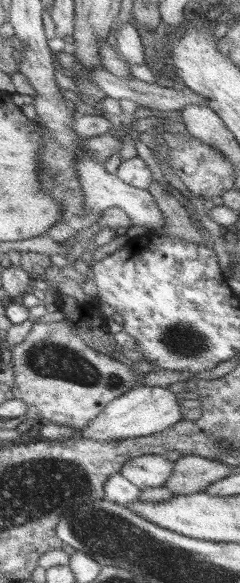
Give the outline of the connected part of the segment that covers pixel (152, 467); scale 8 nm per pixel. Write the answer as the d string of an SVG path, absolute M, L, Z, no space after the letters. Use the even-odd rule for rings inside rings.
M146 454L127 460L118 473L143 490L163 486L170 476L172 465L164 455Z

